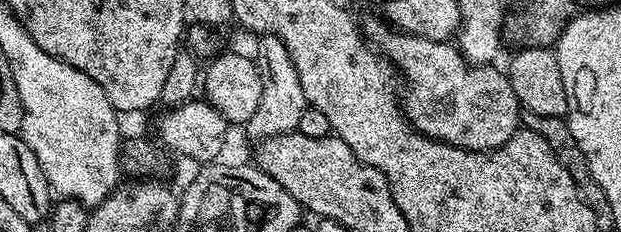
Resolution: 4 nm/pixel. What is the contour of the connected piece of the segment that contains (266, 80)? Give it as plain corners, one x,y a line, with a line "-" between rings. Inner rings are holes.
271,35
261,36
257,41
260,42
256,45
254,60
260,70
262,95
258,99
254,115
250,115
246,132
253,137
253,142
259,143
264,138
296,132
298,118
302,116
306,102
298,71
294,71
294,59
290,59
290,51
286,51
286,43

